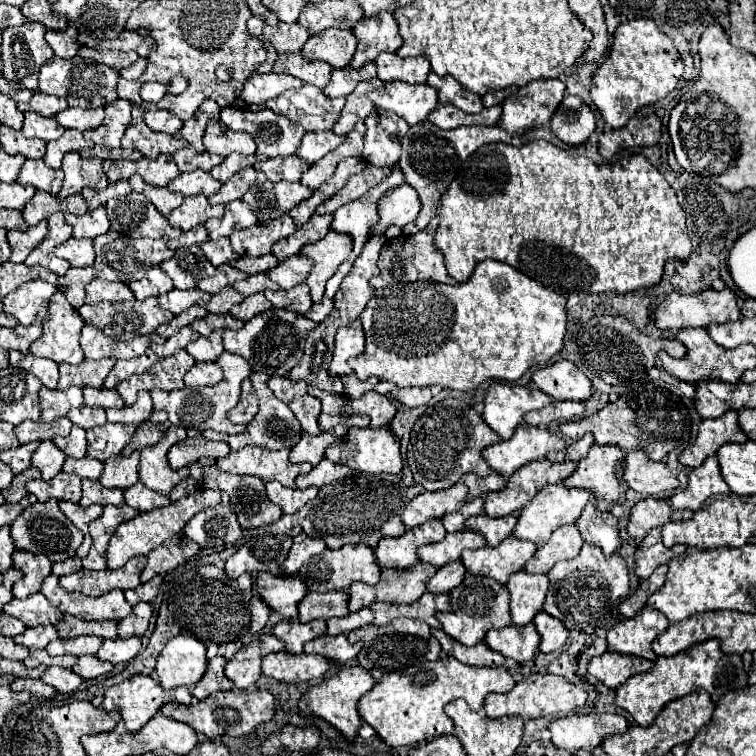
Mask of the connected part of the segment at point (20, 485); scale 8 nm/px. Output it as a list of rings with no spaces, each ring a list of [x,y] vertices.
[[[30,466],[30,468],[28,468],[26,472],[22,472],[22,474],[16,474],[14,480],[12,480],[12,484],[2,490],[6,502],[20,502],[20,500],[26,496],[26,482],[28,482],[30,478],[38,478],[38,476],[40,476],[40,472],[38,472],[38,468],[34,468],[34,466]]]

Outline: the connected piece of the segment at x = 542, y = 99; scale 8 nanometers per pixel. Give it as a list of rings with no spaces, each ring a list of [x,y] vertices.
[[[534,80],[526,86],[522,86],[516,94],[510,94],[502,104],[502,118],[500,128],[506,128],[508,134],[522,134],[528,128],[538,128],[550,120],[550,116],[556,112],[558,104],[562,102],[566,92],[566,84],[562,80]]]

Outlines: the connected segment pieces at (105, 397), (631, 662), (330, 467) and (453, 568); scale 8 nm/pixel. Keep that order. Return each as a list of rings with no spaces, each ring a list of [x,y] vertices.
[[[84,388],[84,400],[88,406],[102,406],[102,408],[124,406],[124,400],[118,396],[118,392],[108,388]]]
[[[608,650],[602,656],[590,660],[588,672],[592,676],[596,676],[604,686],[618,688],[630,676],[646,672],[652,666],[654,666],[654,662],[650,662],[650,660],[634,658],[634,656],[628,656],[628,654],[616,654],[616,652]]]
[[[324,458],[308,474],[300,474],[296,478],[296,486],[298,488],[310,488],[310,486],[320,488],[320,486],[332,484],[334,480],[340,480],[348,474],[350,474],[350,468],[346,464],[336,464],[336,462],[330,462],[328,458]]]
[[[460,560],[450,562],[436,570],[436,574],[428,580],[426,588],[428,588],[428,592],[434,592],[434,594],[446,594],[446,592],[450,592],[450,588],[456,588],[462,582],[464,574],[466,574],[466,568]]]

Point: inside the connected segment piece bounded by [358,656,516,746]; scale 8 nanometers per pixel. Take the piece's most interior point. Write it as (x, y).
(406, 707)

